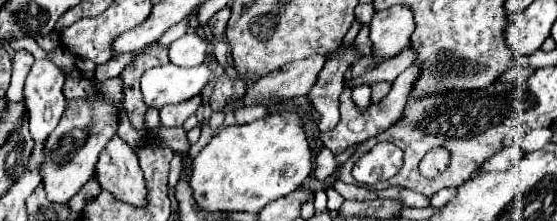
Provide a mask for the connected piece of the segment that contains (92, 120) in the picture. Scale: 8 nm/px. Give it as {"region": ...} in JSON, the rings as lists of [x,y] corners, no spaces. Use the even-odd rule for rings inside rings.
{"region":[[[108,79],[98,83],[100,97],[94,101],[68,101],[66,111],[44,143],[44,171],[40,171],[46,199],[52,203],[68,203],[80,189],[94,177],[94,165],[98,153],[104,149],[108,139],[116,133],[116,115],[122,107],[122,81]]]}

